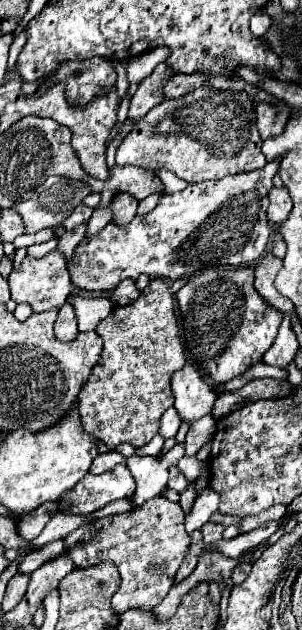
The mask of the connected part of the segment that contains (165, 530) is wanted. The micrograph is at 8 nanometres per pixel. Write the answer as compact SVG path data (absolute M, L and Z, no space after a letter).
M158 495L144 505L82 525L66 539L66 551L78 567L92 567L102 561L114 561L122 583L112 597L116 613L126 609L154 609L174 587L176 573L190 549L190 535L184 529L184 511L178 503Z

